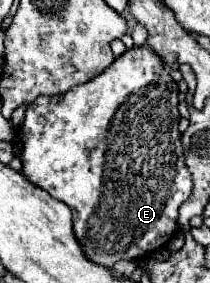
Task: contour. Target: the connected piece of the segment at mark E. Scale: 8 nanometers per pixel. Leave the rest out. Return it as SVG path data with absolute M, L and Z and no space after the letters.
M135 45L133 49L127 49L123 55L115 57L113 65L109 65L101 75L93 77L85 85L77 85L67 91L67 95L39 95L37 101L33 101L27 111L25 111L25 121L17 129L17 137L21 141L21 163L23 169L21 173L25 175L27 181L33 185L45 189L51 197L63 201L71 211L73 211L73 233L77 235L81 249L85 251L85 257L89 261L95 261L97 265L111 267L121 259L147 259L151 253L163 249L175 235L177 235L177 215L179 207L189 199L193 181L189 175L189 169L185 167L185 157L183 157L183 147L181 147L181 133L177 129L179 123L179 111L177 111L177 83L169 77L169 71L165 69L161 57L147 45Z

